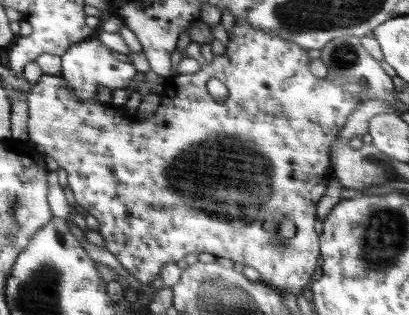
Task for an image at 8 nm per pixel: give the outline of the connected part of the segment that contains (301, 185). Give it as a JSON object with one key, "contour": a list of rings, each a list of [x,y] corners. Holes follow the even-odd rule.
{"contour":[[[236,19],[232,29],[228,31],[228,46],[222,55],[214,55],[210,63],[204,63],[200,70],[192,74],[175,74],[164,81],[164,93],[160,95],[160,106],[154,112],[154,116],[144,118],[144,122],[134,122],[134,148],[132,148],[132,122],[116,114],[116,108],[109,106],[102,108],[102,103],[97,99],[79,100],[78,96],[72,94],[68,88],[68,82],[59,75],[43,74],[40,79],[27,93],[28,120],[27,133],[29,141],[27,146],[40,145],[44,147],[44,152],[49,162],[54,168],[64,168],[67,172],[68,188],[72,190],[75,201],[100,223],[98,233],[104,237],[104,248],[116,255],[118,262],[122,264],[128,274],[131,274],[144,284],[152,282],[158,278],[162,267],[168,263],[177,263],[188,254],[210,253],[216,256],[216,259],[225,260],[225,262],[239,262],[244,266],[252,266],[260,273],[261,282],[272,284],[273,287],[280,287],[282,290],[292,292],[298,296],[302,293],[302,288],[310,282],[310,276],[316,272],[316,260],[320,258],[318,254],[318,234],[314,230],[314,218],[316,218],[316,202],[324,196],[326,184],[330,182],[328,178],[328,150],[339,136],[339,132],[347,124],[348,115],[359,106],[366,95],[357,89],[346,85],[338,84],[332,80],[322,80],[314,76],[308,70],[310,58],[308,58],[308,49],[301,48],[298,44],[290,40],[283,40],[282,37],[273,36],[273,34],[262,29],[255,29],[248,21]],[[210,78],[218,78],[228,88],[228,97],[226,100],[215,100],[206,89],[206,82]],[[268,216],[272,216],[276,222],[282,218],[289,218],[296,226],[295,236],[284,238],[284,245],[279,245],[278,229],[270,233],[263,228],[263,223]]]}

